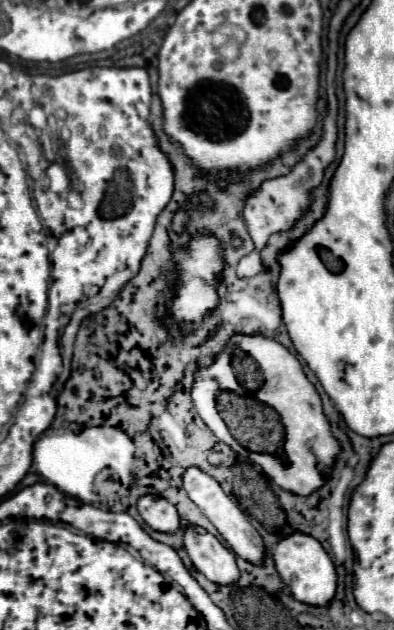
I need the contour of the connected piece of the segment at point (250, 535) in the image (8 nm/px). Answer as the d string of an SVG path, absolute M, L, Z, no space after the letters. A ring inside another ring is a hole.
M190 467L184 473L184 491L202 509L202 513L214 523L214 527L218 529L218 533L228 541L228 545L232 547L232 551L238 557L242 557L244 561L248 561L252 565L258 565L258 567L264 563L266 547L264 547L264 541L262 541L260 533L252 527L252 523L242 513L242 509L222 491L222 487L212 477L208 477L204 471L200 471L196 467Z

